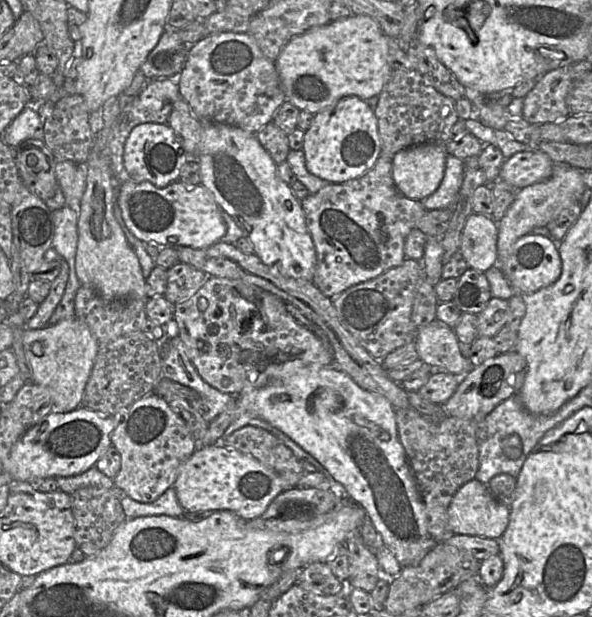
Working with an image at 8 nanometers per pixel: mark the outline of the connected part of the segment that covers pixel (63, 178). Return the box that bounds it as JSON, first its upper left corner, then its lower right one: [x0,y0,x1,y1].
[55,161,86,209]

